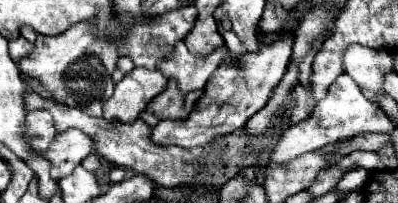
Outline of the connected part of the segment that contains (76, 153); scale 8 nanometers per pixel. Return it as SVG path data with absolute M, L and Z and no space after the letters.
M68 129L54 137L50 149L46 149L42 157L50 161L50 177L54 177L54 181L60 181L62 177L68 177L72 169L78 167L80 161L92 151L94 143L88 135L78 129Z

